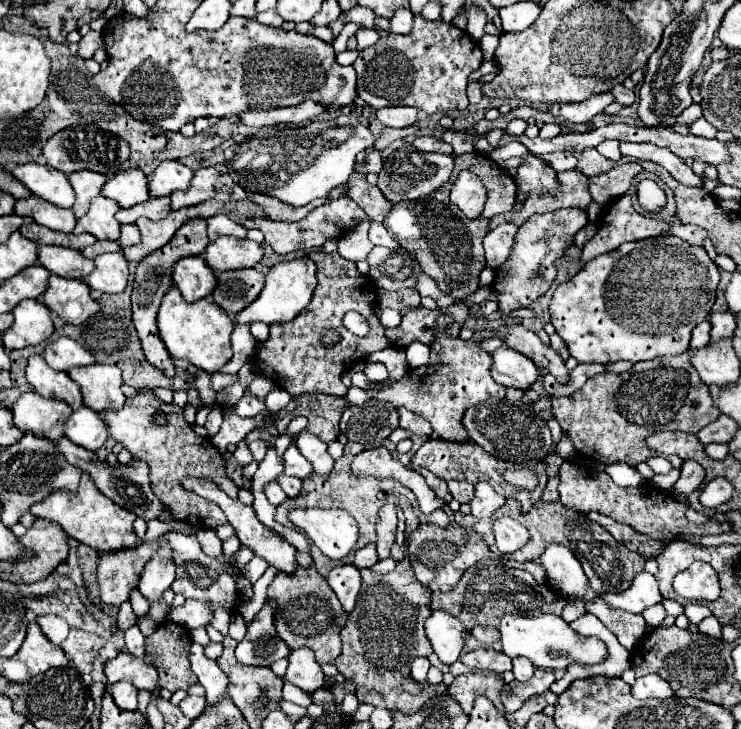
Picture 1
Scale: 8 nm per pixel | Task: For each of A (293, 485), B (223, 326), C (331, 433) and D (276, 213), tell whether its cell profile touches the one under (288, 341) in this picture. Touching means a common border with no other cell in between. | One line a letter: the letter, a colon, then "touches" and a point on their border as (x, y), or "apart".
A: apart
B: apart
C: touches (320, 391)
D: apart

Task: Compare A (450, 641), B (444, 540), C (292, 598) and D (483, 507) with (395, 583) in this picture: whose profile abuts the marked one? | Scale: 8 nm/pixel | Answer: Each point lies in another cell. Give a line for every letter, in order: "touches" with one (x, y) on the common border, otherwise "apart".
A: touches (426, 633)
B: touches (418, 579)
C: touches (343, 626)
D: apart

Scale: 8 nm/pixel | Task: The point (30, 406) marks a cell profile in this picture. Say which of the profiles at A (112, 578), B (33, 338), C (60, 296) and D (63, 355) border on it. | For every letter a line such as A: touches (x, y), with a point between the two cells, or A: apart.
A: apart
B: apart
C: apart
D: apart

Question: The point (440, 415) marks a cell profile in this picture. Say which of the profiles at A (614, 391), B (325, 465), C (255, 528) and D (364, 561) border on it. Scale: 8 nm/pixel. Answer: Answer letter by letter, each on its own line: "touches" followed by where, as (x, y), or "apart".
A: apart
B: apart
C: apart
D: apart

